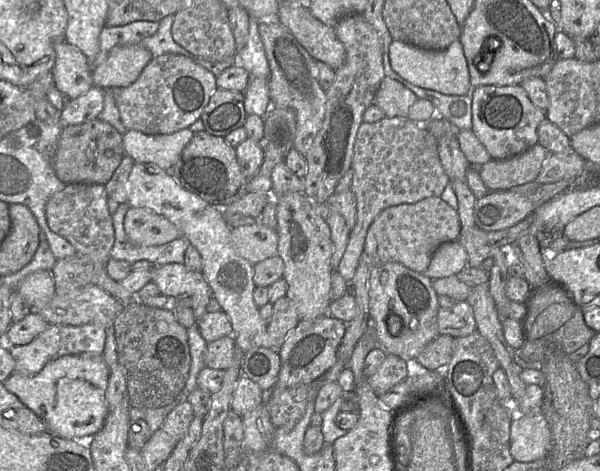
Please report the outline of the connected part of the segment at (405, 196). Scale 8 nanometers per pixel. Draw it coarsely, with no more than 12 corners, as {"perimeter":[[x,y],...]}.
{"perimeter":[[408,118],[363,122],[354,144],[349,283],[386,208],[440,197],[436,138]]}

